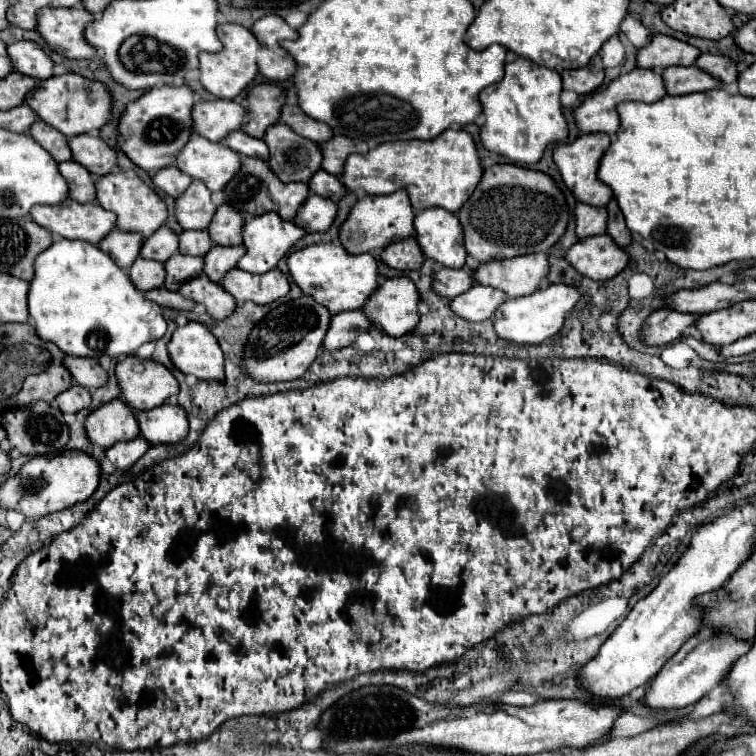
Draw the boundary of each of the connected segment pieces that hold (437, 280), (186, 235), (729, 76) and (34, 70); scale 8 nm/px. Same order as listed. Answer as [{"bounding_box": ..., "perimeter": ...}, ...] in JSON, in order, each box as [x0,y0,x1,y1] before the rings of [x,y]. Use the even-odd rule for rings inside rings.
[{"bounding_box":[433,265,473,299],"perimeter":[[[465,265],[461,271],[449,271],[449,269],[437,269],[433,271],[433,291],[441,297],[453,299],[455,295],[465,293],[469,287],[473,287],[471,269]]]},{"bounding_box":[179,231,213,257],"perimeter":[[[181,231],[179,233],[179,253],[203,257],[213,247],[207,231]]]},{"bounding_box":[695,53,737,85],"perimeter":[[[703,53],[703,55],[697,57],[695,65],[701,71],[705,71],[705,73],[713,75],[715,79],[719,79],[723,85],[731,85],[737,79],[737,67],[735,67],[735,63],[729,57]]]},{"bounding_box":[7,41,53,79],"perimeter":[[[19,41],[7,47],[7,55],[13,71],[35,79],[49,79],[53,75],[53,61],[47,53],[31,41]]]}]

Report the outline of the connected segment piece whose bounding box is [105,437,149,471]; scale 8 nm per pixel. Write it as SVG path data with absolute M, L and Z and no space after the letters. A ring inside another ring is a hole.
M131 439L131 441L121 441L115 443L111 449L107 449L105 457L117 467L127 471L145 451L149 449L149 443L145 443L145 439Z

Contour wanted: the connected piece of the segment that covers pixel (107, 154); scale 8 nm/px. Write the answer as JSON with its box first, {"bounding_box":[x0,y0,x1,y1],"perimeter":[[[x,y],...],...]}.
{"bounding_box":[69,135,117,177],"perimeter":[[[75,135],[69,139],[69,149],[73,153],[73,161],[81,163],[91,173],[91,177],[101,177],[117,169],[115,151],[99,137]]]}

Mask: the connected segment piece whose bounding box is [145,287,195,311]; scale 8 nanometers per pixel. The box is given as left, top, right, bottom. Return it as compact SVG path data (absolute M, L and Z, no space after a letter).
M157 287L157 289L151 289L145 293L147 299L151 299L153 303L161 305L161 307L169 307L169 309L177 309L177 311L191 311L195 307L193 301L185 299L183 295L177 295L165 287Z

